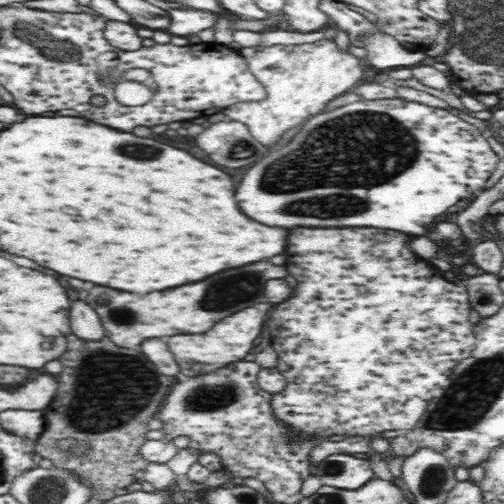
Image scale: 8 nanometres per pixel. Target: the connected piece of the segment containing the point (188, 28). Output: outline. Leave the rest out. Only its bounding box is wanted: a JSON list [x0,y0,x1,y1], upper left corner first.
[167,6,222,36]

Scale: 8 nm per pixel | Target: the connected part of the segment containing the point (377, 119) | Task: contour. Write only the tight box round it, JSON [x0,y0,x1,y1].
[236,96,499,236]

